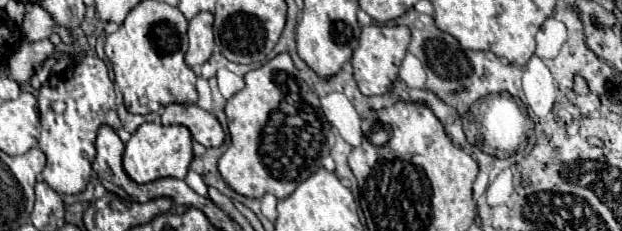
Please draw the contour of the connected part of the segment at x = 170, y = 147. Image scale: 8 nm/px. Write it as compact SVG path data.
M143 123L127 141L123 153L123 167L127 175L137 183L151 183L161 177L183 179L193 159L191 133L185 125L157 125Z

